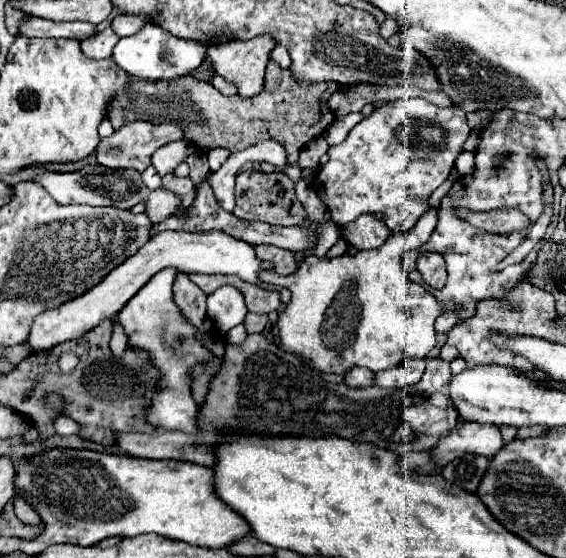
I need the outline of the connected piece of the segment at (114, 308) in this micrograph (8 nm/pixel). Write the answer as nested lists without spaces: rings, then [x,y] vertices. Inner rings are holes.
[[[162,231],[154,235],[148,243],[144,243],[132,257],[128,257],[122,265],[106,275],[98,285],[84,291],[82,295],[58,305],[56,309],[48,309],[34,319],[34,325],[28,335],[28,345],[34,353],[50,351],[52,347],[80,339],[86,331],[94,329],[102,319],[116,315],[126,301],[130,301],[146,281],[156,275],[164,267],[176,267],[182,273],[224,273],[236,275],[252,285],[264,285],[258,279],[260,273],[260,259],[254,255],[254,247],[248,243],[240,243],[238,239],[226,233],[178,233],[178,231]]]

